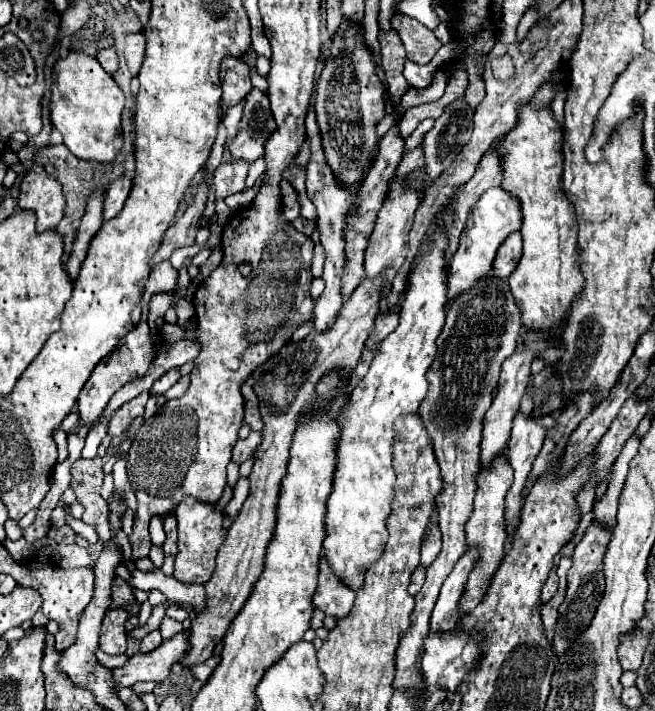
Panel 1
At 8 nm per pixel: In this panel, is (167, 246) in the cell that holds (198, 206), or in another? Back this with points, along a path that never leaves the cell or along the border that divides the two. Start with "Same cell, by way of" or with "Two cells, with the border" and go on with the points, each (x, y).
Same cell, by way of (180, 228)

